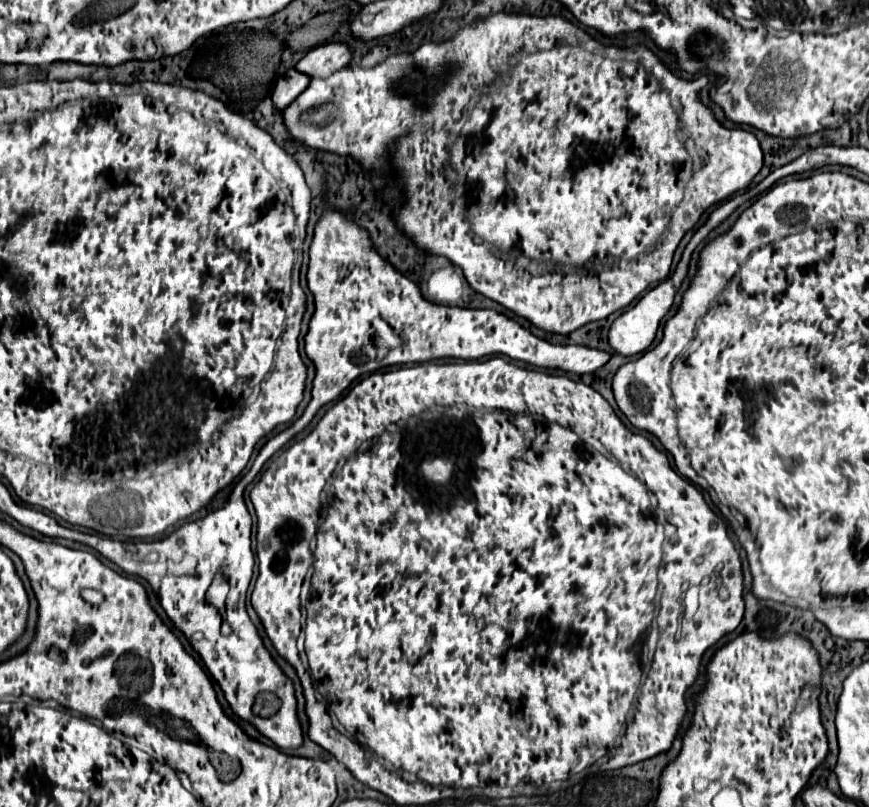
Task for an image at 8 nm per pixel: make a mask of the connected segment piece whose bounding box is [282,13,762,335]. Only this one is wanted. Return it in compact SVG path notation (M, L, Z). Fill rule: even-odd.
M494 13L494 15L490 15L484 21L476 21L472 27L462 27L456 33L456 37L452 41L448 41L448 43L442 43L442 45L424 43L414 55L392 55L384 63L380 63L380 65L376 65L372 69L360 69L360 67L346 65L344 69L340 69L334 75L330 75L328 79L312 79L310 85L306 87L306 91L300 93L282 111L282 119L284 119L284 125L286 125L286 129L288 129L288 133L290 133L290 137L294 141L298 141L302 145L308 145L312 149L324 149L324 151L332 151L332 153L338 153L338 155L352 155L354 159L360 161L360 165L364 169L382 171L384 165L386 165L386 157L392 155L392 165L400 171L400 183L402 183L404 193L406 193L406 205L398 207L394 211L398 227L404 229L414 239L414 243L420 249L424 249L428 253L434 253L434 255L448 257L454 265L458 265L464 271L464 275L466 275L466 279L468 279L468 283L470 283L470 287L474 291L478 291L484 297L500 303L502 307L506 307L508 311L516 313L518 317L528 319L538 329L560 333L560 335L568 335L568 333L576 331L578 327L582 327L582 325L586 325L590 321L606 319L614 311L620 311L620 309L628 307L652 283L664 281L670 275L672 255L674 255L678 243L682 241L684 233L696 225L696 221L700 219L700 215L708 207L724 201L734 191L746 189L748 183L752 181L752 177L762 169L762 149L760 149L760 143L754 137L754 133L744 131L744 129L726 129L726 127L722 127L714 119L712 111L698 101L696 91L700 87L706 87L708 81L714 83L714 77L702 77L698 81L682 81L676 75L672 75L659 58L647 47L644 49L643 45L634 47L600 45L596 39L582 28L573 23L570 25L562 17L544 17L542 19L542 17L530 17L530 15ZM448 63L458 65L458 71L454 75L450 75L450 77L444 77ZM412 65L422 65L426 75L430 75L440 85L440 89L436 91L434 99L430 95L422 95L420 99L408 99L408 97L392 93L392 85L400 77L404 77L404 69L406 69L406 73L412 71ZM500 75L504 75L502 81L500 81L502 87L498 85L498 77ZM471 112L472 115L466 119L466 116ZM686 139L692 139L694 145L704 155L704 165L694 175L692 175L692 161L690 161L690 157L688 157L688 153L684 149L684 141ZM466 205L472 209L472 215L466 211ZM534 261L552 261L552 263L558 263L558 265L552 265L550 273L536 277L536 275L530 273L530 265ZM562 265L570 265L574 269L580 269L580 272L572 269L569 273L564 273Z

